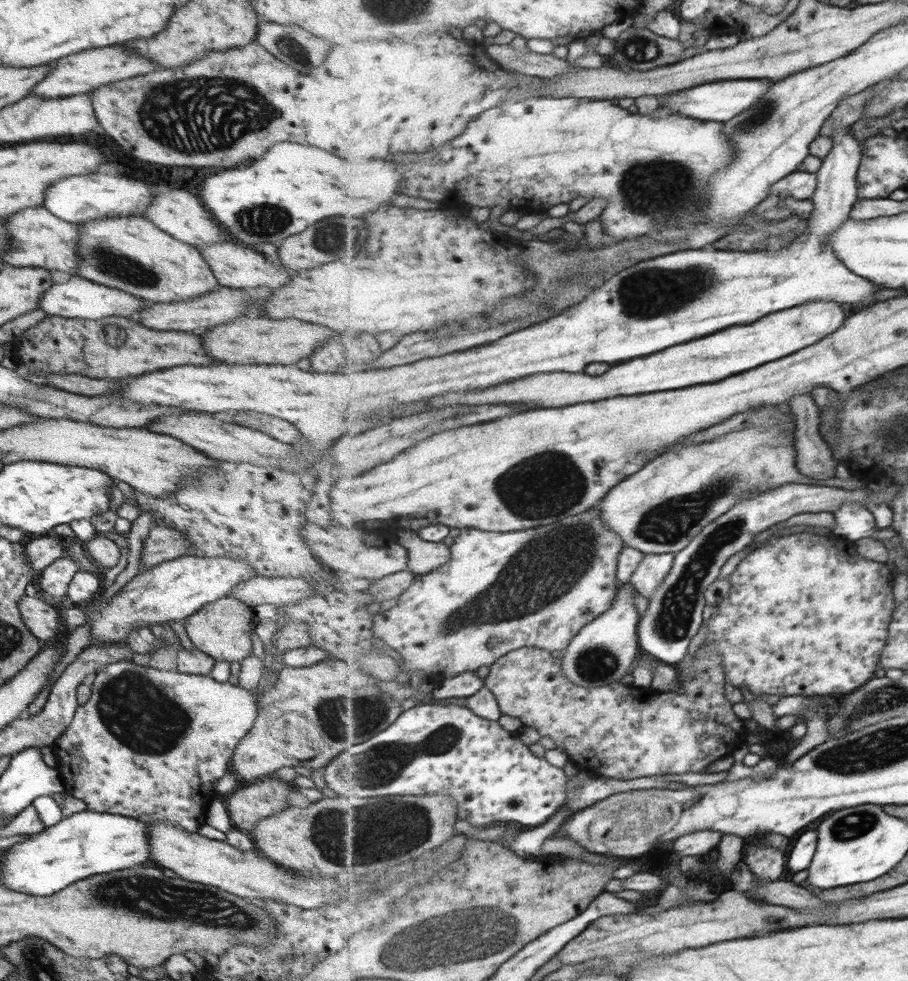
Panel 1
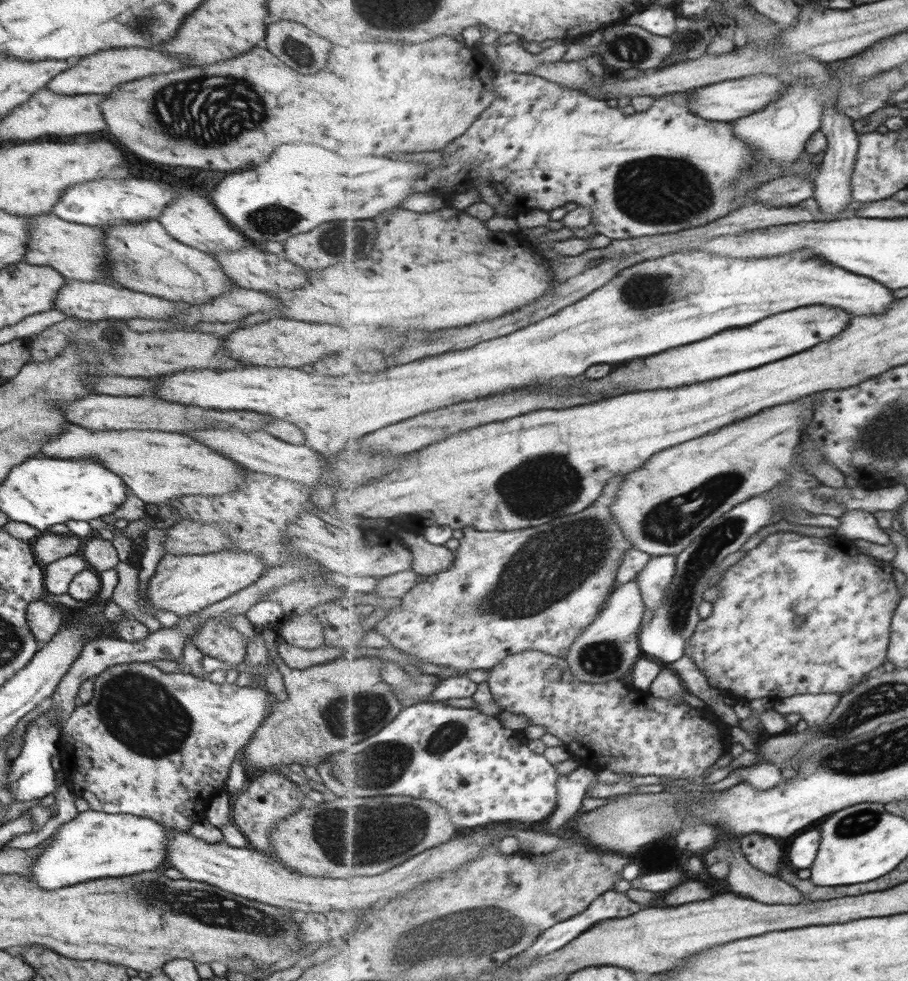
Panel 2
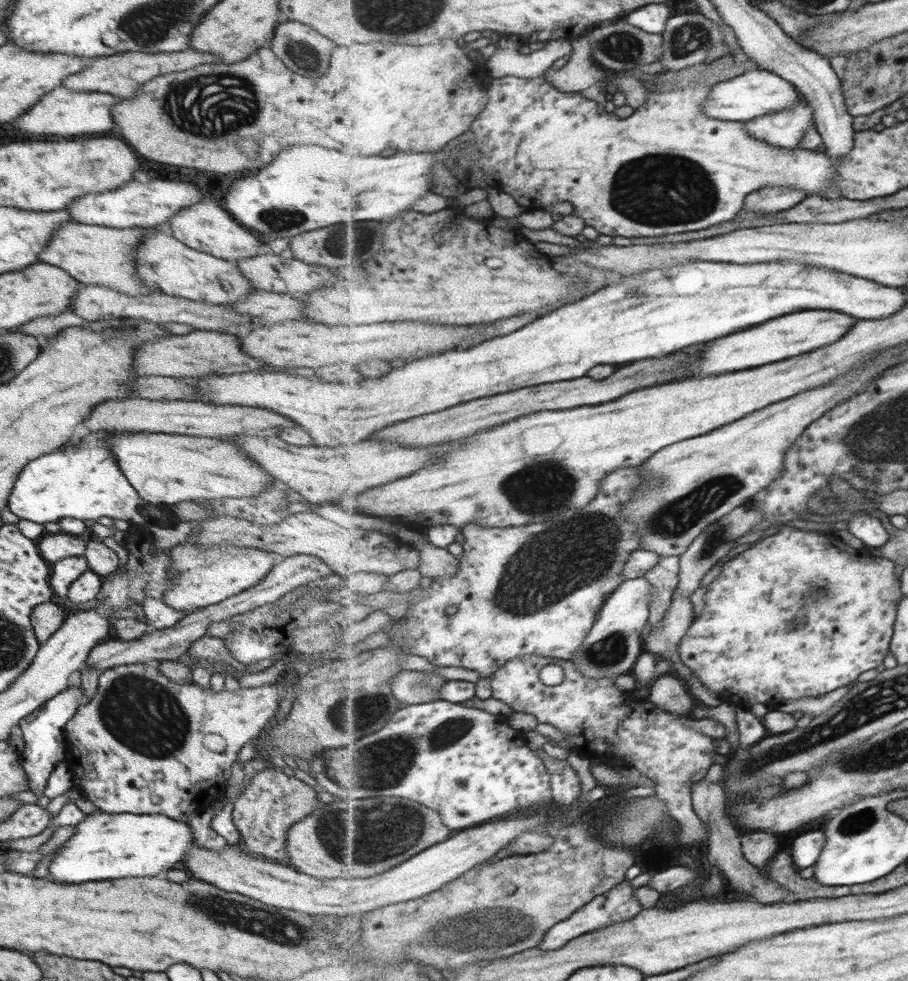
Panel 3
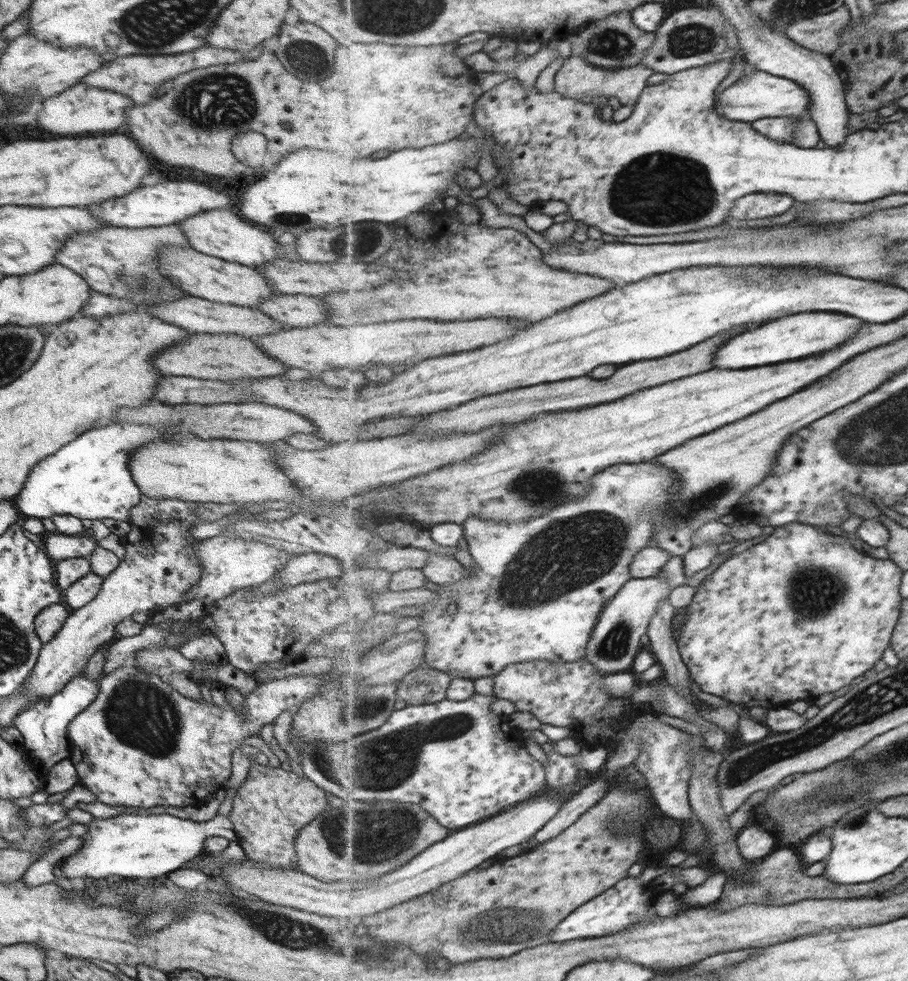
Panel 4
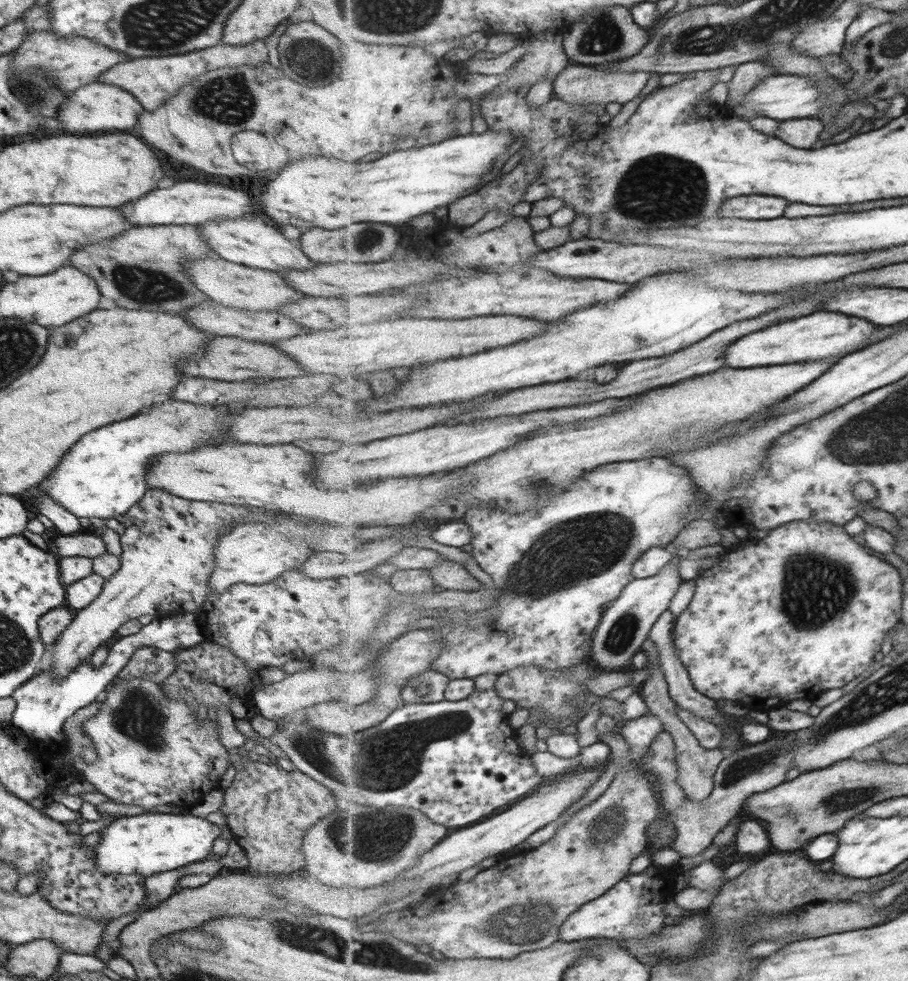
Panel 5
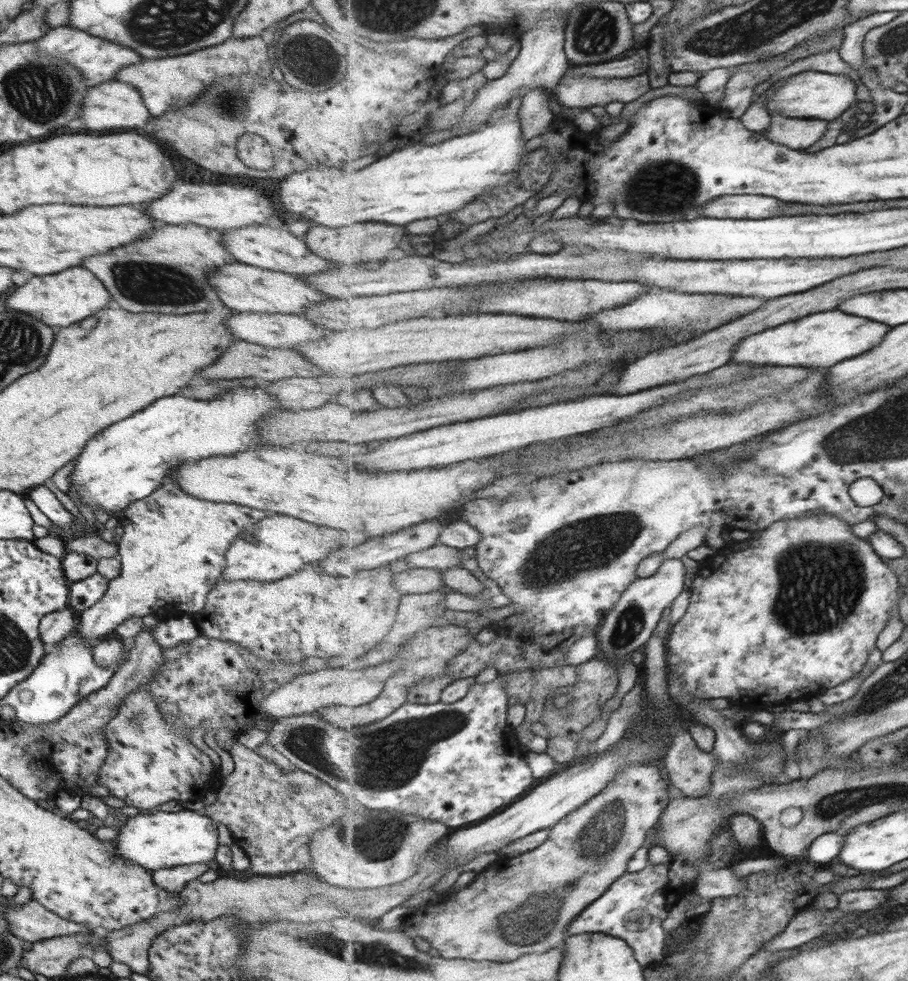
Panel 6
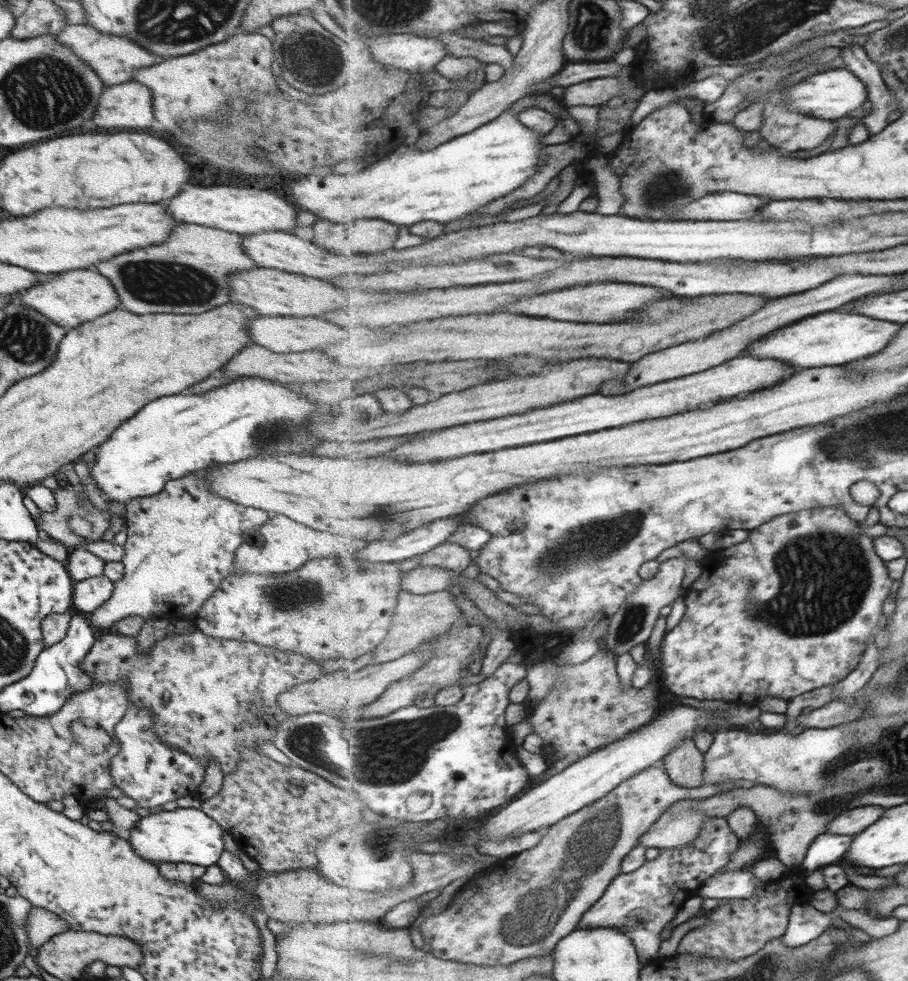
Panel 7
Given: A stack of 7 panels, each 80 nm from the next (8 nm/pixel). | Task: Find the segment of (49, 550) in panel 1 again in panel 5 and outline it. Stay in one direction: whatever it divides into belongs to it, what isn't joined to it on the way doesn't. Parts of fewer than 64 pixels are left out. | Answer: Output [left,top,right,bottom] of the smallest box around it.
[53,534,107,558]

